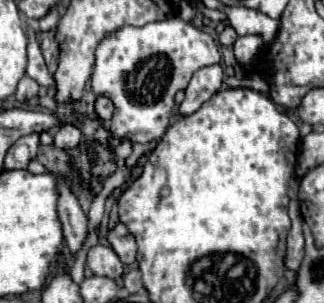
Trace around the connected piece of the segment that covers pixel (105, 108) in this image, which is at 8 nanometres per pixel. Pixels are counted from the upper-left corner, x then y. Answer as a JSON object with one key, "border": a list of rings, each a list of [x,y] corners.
{"border":[[[98,96],[94,108],[96,108],[96,114],[100,116],[100,120],[110,120],[110,118],[112,118],[114,104],[112,104],[112,100],[108,100],[106,96]]]}

